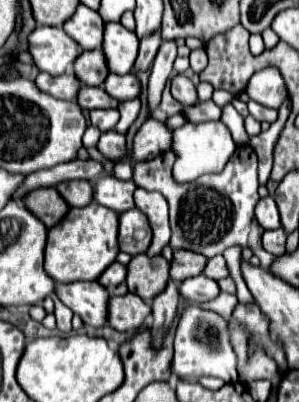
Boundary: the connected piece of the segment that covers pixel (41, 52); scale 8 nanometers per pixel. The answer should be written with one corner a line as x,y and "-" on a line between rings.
37,26
29,36
29,52
39,70
61,76
73,68
81,48
63,28

